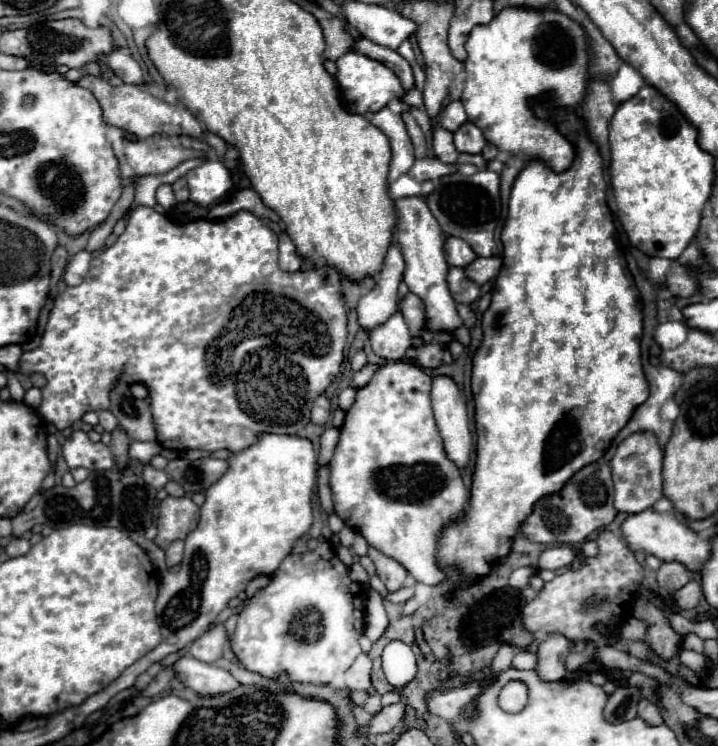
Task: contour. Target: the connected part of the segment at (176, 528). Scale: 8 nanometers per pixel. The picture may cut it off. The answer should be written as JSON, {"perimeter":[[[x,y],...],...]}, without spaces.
{"perimeter":[[[166,498],[160,504],[158,536],[154,542],[166,550],[174,540],[184,540],[198,522],[198,506],[188,498]]]}

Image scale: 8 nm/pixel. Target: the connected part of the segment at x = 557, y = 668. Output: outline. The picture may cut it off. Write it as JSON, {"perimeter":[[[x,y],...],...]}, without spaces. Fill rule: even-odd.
{"perimeter":[[[550,634],[538,646],[538,666],[536,672],[542,680],[562,680],[566,676],[566,656],[568,656],[570,642],[562,634]]]}

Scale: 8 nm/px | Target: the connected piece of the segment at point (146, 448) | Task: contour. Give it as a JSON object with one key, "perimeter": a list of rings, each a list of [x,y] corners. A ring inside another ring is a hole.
{"perimeter":[[[132,442],[130,450],[128,450],[128,460],[148,464],[152,456],[160,454],[160,450],[162,450],[162,446],[158,442]]]}

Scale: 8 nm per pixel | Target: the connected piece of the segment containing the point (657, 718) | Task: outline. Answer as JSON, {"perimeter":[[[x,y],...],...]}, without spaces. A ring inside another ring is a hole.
{"perimeter":[[[642,700],[638,704],[638,716],[642,720],[646,720],[650,726],[658,726],[658,724],[664,722],[662,714],[660,714],[660,706],[654,704],[654,702],[650,702],[650,700]]]}

